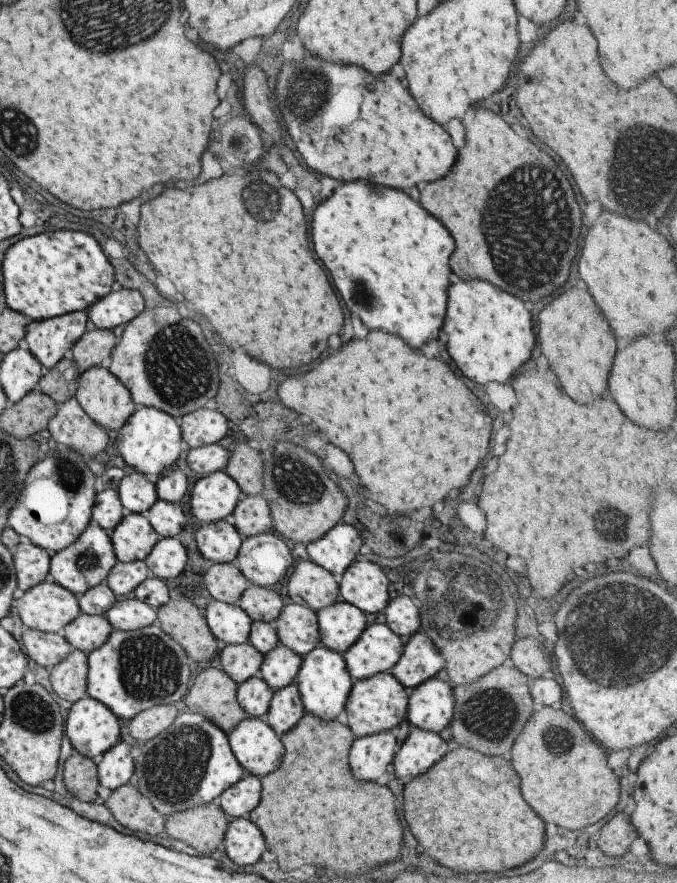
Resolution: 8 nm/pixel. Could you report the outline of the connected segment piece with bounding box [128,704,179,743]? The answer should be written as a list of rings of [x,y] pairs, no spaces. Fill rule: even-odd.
[[[162,704],[148,708],[132,718],[128,726],[130,736],[136,740],[144,740],[144,743],[148,742],[156,738],[160,732],[164,732],[174,722],[176,716],[179,716],[176,706]]]

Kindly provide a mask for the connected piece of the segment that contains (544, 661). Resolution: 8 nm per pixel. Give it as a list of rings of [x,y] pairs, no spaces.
[[[520,638],[512,644],[510,658],[514,667],[531,680],[541,678],[551,668],[549,650],[534,638]]]

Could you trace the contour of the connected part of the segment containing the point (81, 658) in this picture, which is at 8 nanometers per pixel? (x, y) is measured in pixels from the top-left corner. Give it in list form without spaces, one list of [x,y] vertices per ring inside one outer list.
[[[72,649],[50,674],[52,690],[68,700],[76,703],[87,695],[88,660],[87,654]]]

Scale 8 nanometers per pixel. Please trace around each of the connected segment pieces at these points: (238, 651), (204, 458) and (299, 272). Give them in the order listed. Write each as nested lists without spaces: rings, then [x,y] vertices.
[[[251,643],[227,645],[220,654],[220,668],[240,685],[260,670],[263,655]]]
[[[218,443],[203,446],[197,449],[188,449],[186,464],[190,470],[200,474],[200,476],[208,476],[216,470],[225,471],[228,458],[231,454]]]
[[[256,168],[252,169],[252,174],[248,174],[248,176],[222,176],[222,178],[218,178],[218,180],[212,180],[212,182],[208,182],[208,184],[202,184],[202,186],[196,186],[196,188],[190,188],[190,190],[184,190],[184,192],[178,192],[178,190],[172,190],[168,196],[172,196],[174,200],[152,200],[152,202],[148,202],[148,204],[142,204],[142,210],[140,210],[140,226],[138,226],[138,234],[140,234],[140,248],[144,250],[144,254],[150,258],[150,262],[152,262],[152,266],[158,270],[158,272],[162,272],[164,276],[168,276],[174,284],[176,284],[176,290],[190,302],[190,304],[194,304],[206,318],[208,318],[208,322],[212,322],[212,326],[214,326],[214,330],[222,336],[222,340],[226,342],[226,346],[228,348],[232,348],[232,350],[236,350],[236,348],[242,348],[248,356],[252,356],[252,358],[256,358],[256,360],[260,360],[260,362],[264,362],[264,364],[268,364],[268,366],[272,366],[272,368],[278,368],[278,370],[296,370],[296,368],[300,368],[300,366],[306,366],[306,364],[310,364],[310,362],[314,362],[326,348],[328,348],[328,338],[332,336],[332,334],[340,334],[340,330],[342,330],[342,322],[344,322],[344,314],[342,314],[342,306],[340,306],[340,300],[338,300],[338,296],[334,294],[334,290],[332,290],[332,284],[330,284],[330,280],[328,280],[328,276],[326,276],[326,272],[324,272],[324,268],[318,264],[318,260],[316,260],[316,256],[314,256],[314,250],[310,248],[310,240],[308,240],[308,224],[306,224],[306,216],[304,216],[304,212],[302,212],[302,206],[300,206],[300,202],[298,202],[298,198],[288,190],[288,188],[284,188],[282,184],[280,184],[280,180],[278,180],[278,176],[272,172],[254,172]]]

